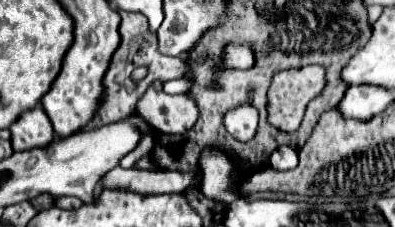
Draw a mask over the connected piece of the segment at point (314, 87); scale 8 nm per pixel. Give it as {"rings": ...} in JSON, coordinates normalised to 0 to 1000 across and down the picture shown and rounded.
{"rings":[[[767,291],[747,308],[716,308],[691,335],[681,405],[676,405],[676,493],[681,493],[681,537],[716,573],[716,581],[747,581],[762,546],[767,493],[777,449],[803,423],[823,379],[823,308],[813,291]]]}

